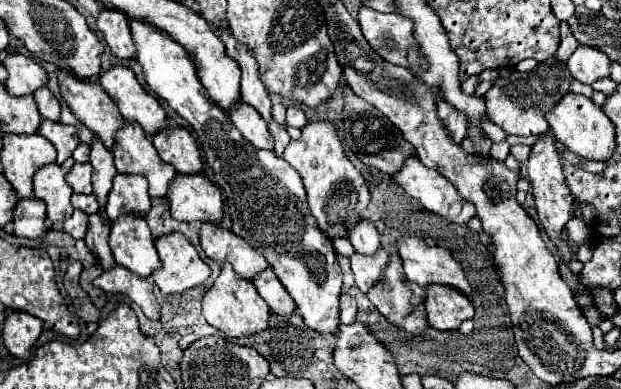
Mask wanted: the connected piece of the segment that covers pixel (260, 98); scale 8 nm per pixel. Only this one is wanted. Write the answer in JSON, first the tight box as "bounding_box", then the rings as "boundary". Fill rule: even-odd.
{"bounding_box":[215,20,271,122],"boundary":[[[225,20],[217,22],[215,28],[219,30],[219,36],[227,46],[227,54],[231,58],[235,58],[237,64],[241,66],[241,96],[243,96],[243,102],[251,104],[263,116],[263,120],[269,122],[271,120],[271,100],[269,100],[269,94],[267,94],[265,86],[259,82],[255,58],[251,56],[251,52],[245,44],[241,44],[239,40],[233,38]]]}

